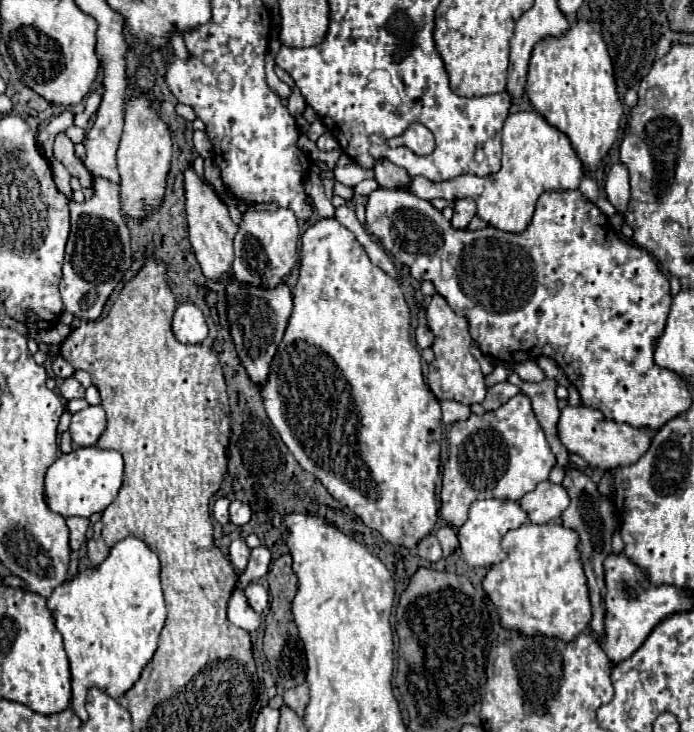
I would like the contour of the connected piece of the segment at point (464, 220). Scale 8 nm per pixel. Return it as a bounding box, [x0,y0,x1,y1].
[451,198,477,230]

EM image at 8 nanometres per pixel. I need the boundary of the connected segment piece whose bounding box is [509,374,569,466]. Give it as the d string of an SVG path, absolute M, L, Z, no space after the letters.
M513 374L509 378L509 382L513 382L515 386L521 388L523 394L529 396L531 404L533 404L533 412L535 418L539 420L539 426L543 428L547 442L551 446L551 452L557 458L559 466L567 466L569 458L567 458L567 450L563 448L563 444L557 438L557 420L559 420L559 408L557 408L557 396L555 396L555 380L545 378L543 382L537 384L529 384L529 382L521 382L517 374Z

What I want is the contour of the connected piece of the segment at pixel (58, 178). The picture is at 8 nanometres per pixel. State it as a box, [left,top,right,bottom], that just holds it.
[49,158,71,198]

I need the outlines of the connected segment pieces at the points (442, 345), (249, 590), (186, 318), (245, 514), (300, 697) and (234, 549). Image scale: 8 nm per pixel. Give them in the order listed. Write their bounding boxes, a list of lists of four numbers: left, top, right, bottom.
[[427,294,487,404],[245,584,269,612],[173,304,207,344],[229,500,251,526],[283,682,309,716],[229,540,249,572]]

